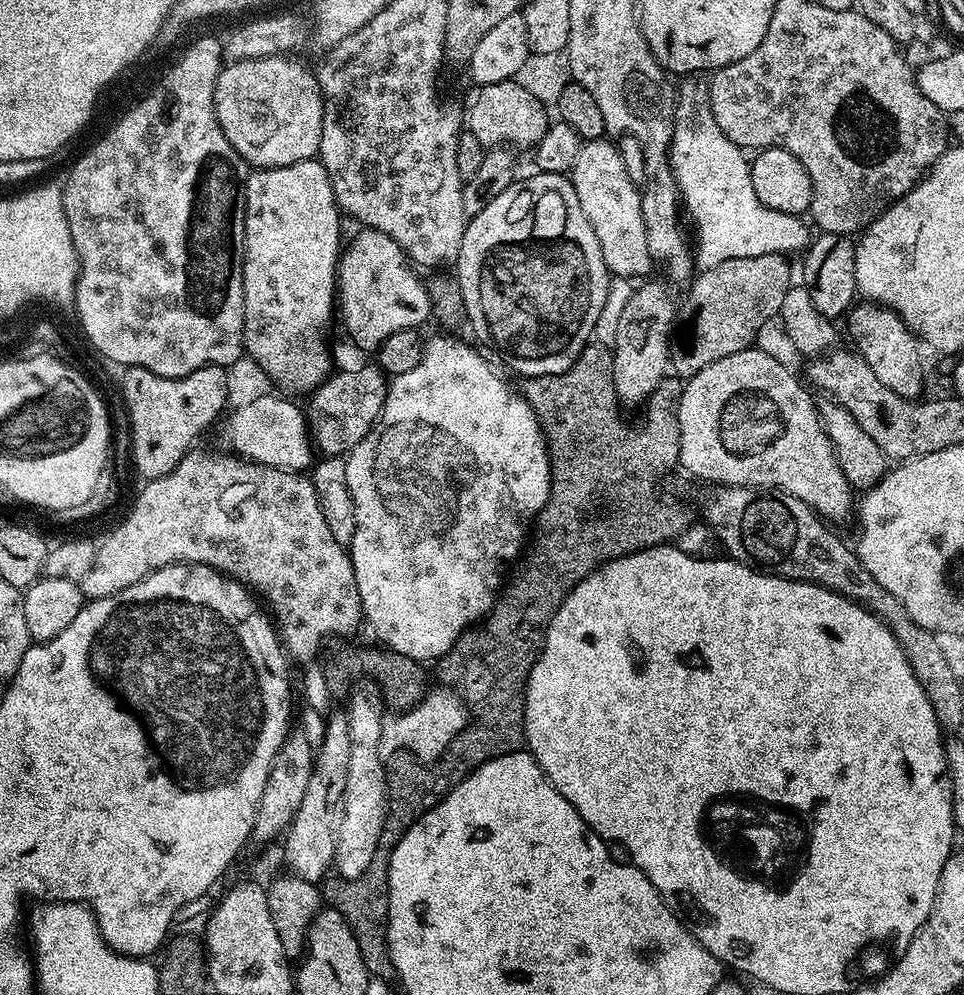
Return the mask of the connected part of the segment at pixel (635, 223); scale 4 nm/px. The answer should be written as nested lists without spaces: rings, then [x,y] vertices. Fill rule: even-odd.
[[[608,138],[581,143],[578,162],[574,162],[570,179],[578,194],[578,202],[582,202],[586,218],[590,218],[590,226],[594,226],[594,234],[598,237],[598,246],[602,246],[602,258],[609,273],[612,276],[629,278],[644,275],[647,277],[647,272],[654,267],[654,261],[646,246],[646,226],[642,222],[640,188],[637,181],[636,184],[632,181],[619,150],[608,141]]]

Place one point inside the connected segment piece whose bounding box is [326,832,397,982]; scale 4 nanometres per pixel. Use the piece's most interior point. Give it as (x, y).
(363, 901)

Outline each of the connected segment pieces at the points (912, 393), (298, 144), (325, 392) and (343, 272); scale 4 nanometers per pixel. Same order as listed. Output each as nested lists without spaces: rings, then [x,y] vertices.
[[[860,302],[847,313],[848,332],[852,335],[854,350],[874,370],[875,376],[889,390],[894,390],[907,400],[915,400],[924,388],[924,360],[920,357],[921,341],[911,332],[898,313],[890,311],[882,304]]]
[[[276,55],[270,57],[256,57],[249,60],[231,61],[225,63],[218,74],[218,82],[214,86],[214,110],[216,111],[216,121],[222,126],[222,134],[226,134],[226,138],[230,142],[230,146],[234,146],[234,150],[238,150],[240,157],[244,159],[253,169],[262,168],[281,168],[282,166],[290,166],[294,162],[302,162],[303,160],[311,160],[319,153],[320,139],[322,138],[322,114],[324,113],[324,96],[320,93],[320,82],[315,71],[312,72],[300,60],[291,60],[291,55]]]
[[[370,364],[370,366],[338,372],[333,373],[316,391],[311,393],[310,402],[306,404],[309,435],[312,437],[315,449],[324,456],[344,456],[351,452],[354,446],[369,433],[385,404],[388,380],[377,365]]]
[[[361,227],[359,231],[349,244],[347,241],[338,261],[338,306],[344,310],[349,338],[362,351],[371,353],[398,330],[419,329],[420,323],[429,319],[432,300],[425,281],[416,277],[417,269],[394,238],[373,228]]]

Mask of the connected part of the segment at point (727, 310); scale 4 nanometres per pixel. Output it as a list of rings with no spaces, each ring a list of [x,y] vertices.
[[[783,253],[755,255],[754,258],[732,258],[716,266],[701,269],[685,289],[686,296],[677,307],[676,337],[669,353],[671,371],[687,380],[718,358],[751,347],[764,324],[779,315],[783,299],[792,287],[789,260]]]

